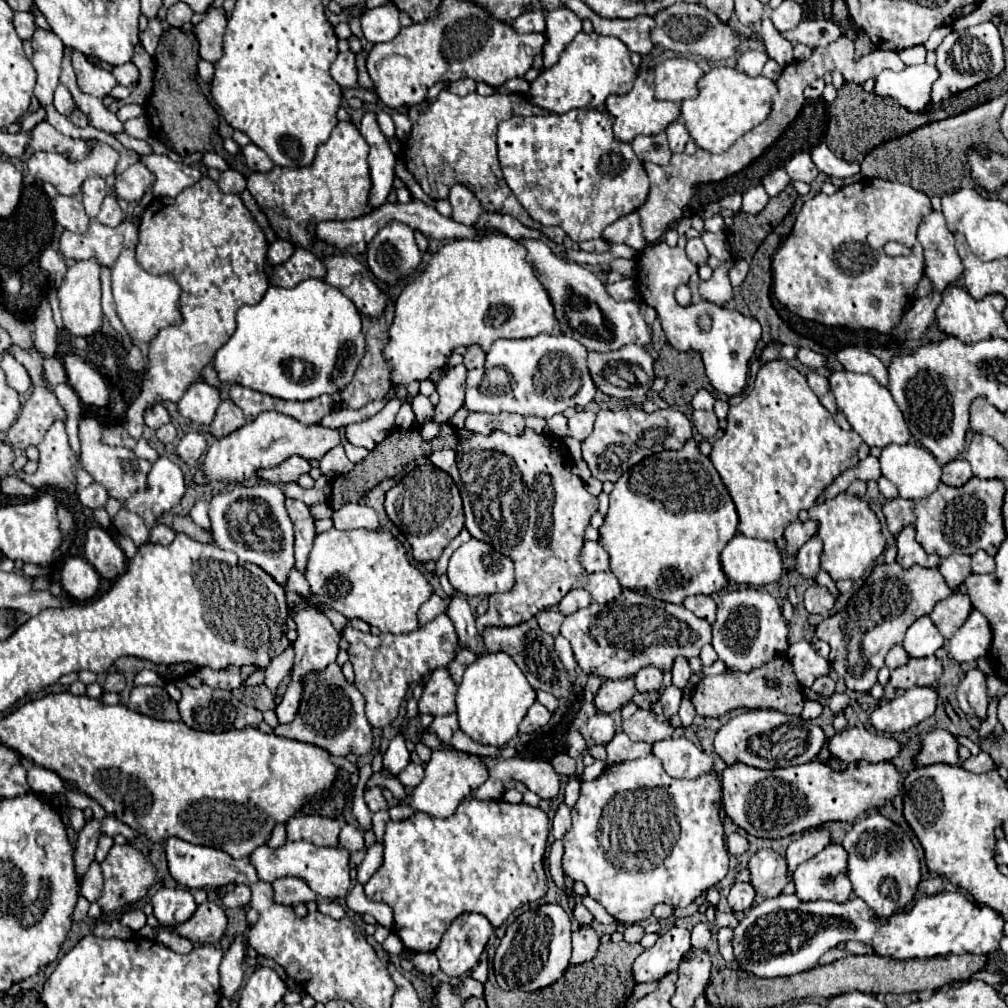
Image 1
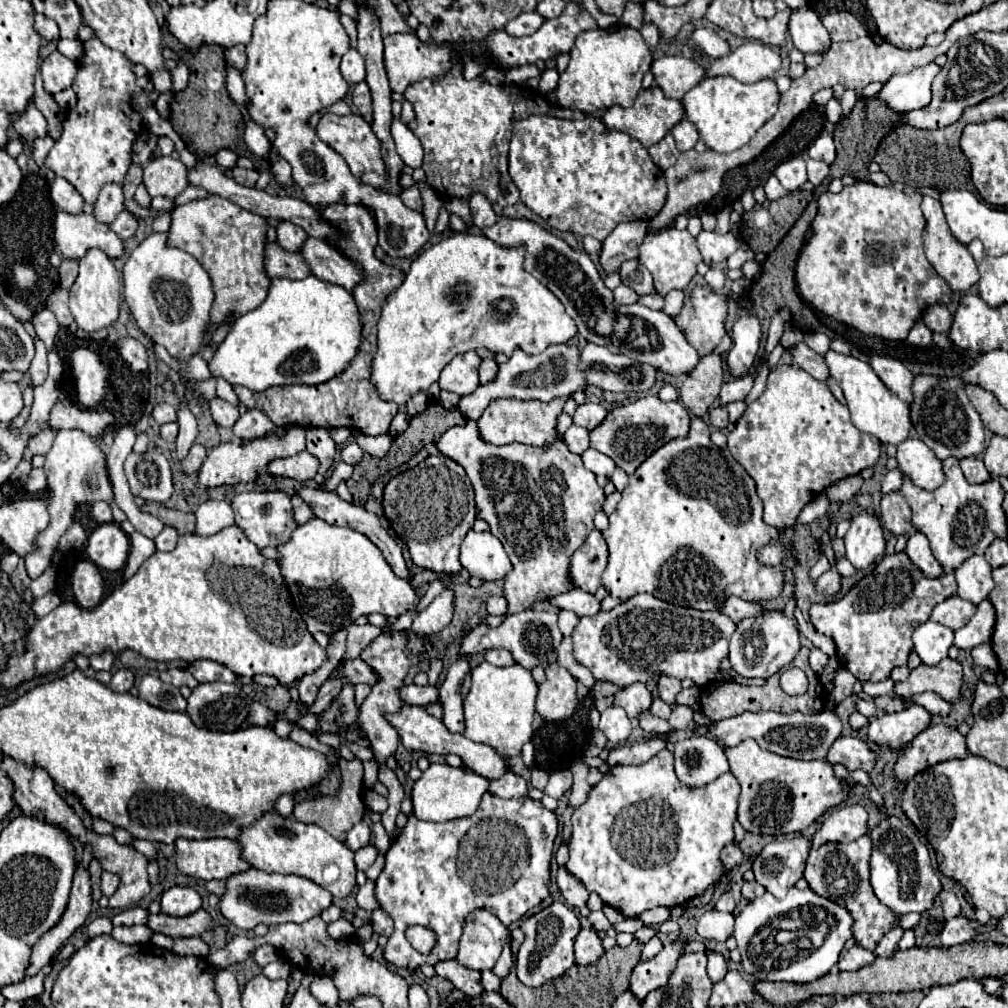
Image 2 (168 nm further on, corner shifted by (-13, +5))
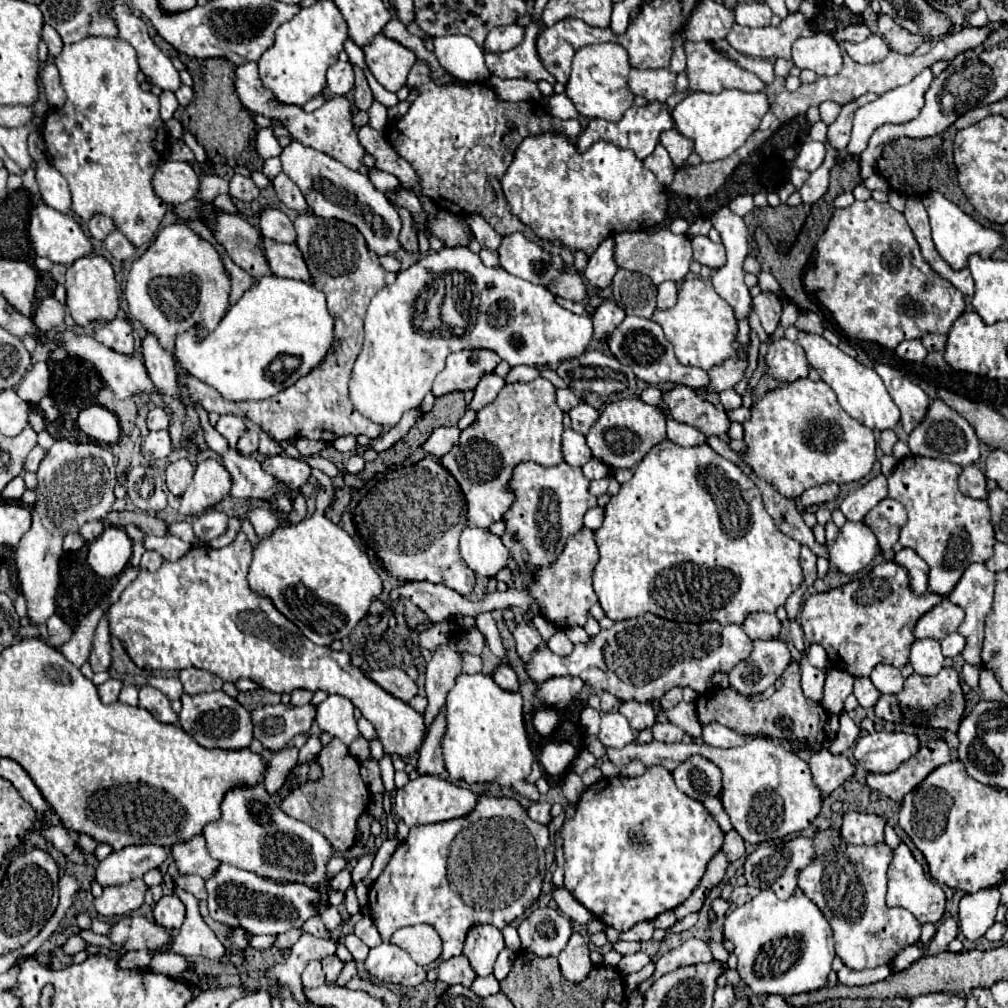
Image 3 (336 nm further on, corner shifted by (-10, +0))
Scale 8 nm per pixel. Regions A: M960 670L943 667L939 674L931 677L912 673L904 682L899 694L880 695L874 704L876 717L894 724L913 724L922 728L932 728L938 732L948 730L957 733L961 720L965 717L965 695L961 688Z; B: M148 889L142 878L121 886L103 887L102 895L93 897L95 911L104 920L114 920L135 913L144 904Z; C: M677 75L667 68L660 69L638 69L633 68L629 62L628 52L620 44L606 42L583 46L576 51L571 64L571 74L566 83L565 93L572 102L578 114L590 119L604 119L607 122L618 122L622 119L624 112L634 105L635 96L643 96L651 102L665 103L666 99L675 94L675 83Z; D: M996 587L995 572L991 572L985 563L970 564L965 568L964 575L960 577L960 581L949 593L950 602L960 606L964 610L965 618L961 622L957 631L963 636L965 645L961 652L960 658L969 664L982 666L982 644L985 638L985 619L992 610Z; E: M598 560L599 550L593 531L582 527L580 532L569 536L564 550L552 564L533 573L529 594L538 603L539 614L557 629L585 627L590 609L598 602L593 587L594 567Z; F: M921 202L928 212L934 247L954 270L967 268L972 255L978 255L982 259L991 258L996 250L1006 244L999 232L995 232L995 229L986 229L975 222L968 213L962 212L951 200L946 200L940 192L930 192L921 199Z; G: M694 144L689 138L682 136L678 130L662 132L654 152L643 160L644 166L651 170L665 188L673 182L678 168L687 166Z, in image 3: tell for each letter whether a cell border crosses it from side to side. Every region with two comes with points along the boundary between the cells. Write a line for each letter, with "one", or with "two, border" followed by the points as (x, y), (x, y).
A: one
B: one
C: two, border (632, 67), (626, 82), (627, 88), (634, 97)
D: one
E: one
F: one
G: two, border (658, 143), (665, 149), (671, 162), (677, 168)

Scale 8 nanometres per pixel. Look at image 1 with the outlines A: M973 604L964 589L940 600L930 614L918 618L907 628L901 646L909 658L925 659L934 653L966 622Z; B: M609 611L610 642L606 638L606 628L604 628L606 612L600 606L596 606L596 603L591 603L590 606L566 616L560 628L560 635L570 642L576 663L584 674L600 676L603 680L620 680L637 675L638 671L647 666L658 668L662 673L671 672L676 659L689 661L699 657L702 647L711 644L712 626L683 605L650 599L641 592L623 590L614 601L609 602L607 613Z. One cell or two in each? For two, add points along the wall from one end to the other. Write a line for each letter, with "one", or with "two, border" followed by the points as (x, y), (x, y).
A: two, border (927, 614), (937, 631), (946, 640)
B: one

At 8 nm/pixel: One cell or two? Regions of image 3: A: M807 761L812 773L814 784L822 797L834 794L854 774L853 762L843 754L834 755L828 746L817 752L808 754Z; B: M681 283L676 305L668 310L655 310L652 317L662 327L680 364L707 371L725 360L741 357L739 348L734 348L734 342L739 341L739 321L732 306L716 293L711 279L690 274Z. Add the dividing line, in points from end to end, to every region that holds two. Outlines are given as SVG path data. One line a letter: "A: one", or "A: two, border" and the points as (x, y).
A: one
B: one

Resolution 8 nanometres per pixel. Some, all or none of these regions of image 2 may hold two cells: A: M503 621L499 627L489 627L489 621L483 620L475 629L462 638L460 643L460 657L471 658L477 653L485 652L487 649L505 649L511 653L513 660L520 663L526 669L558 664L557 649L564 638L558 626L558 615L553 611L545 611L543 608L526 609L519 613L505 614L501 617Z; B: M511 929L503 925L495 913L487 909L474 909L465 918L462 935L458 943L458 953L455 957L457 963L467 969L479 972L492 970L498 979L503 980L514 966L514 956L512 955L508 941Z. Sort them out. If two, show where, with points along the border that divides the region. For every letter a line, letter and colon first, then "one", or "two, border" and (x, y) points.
A: one
B: two, border (509, 943), (502, 948), (492, 970)

